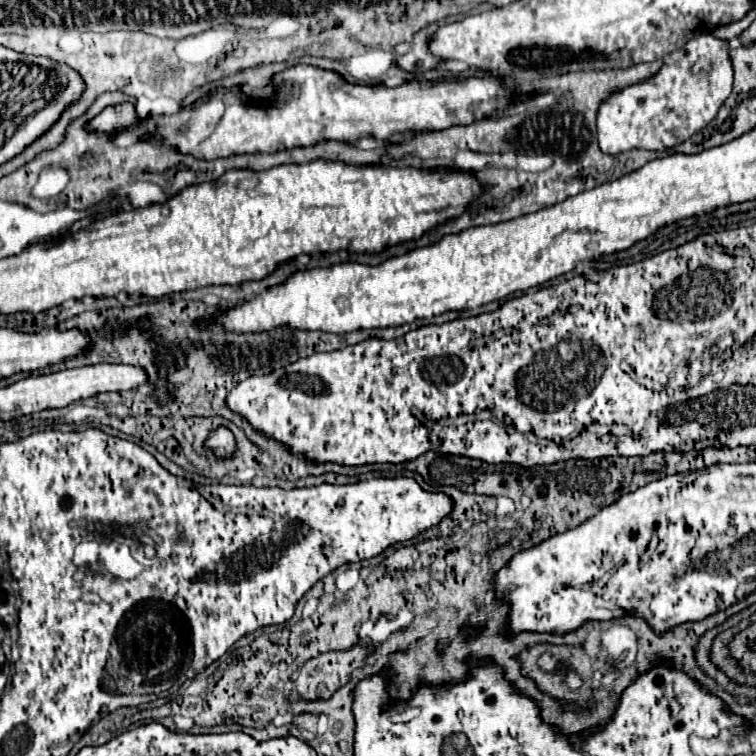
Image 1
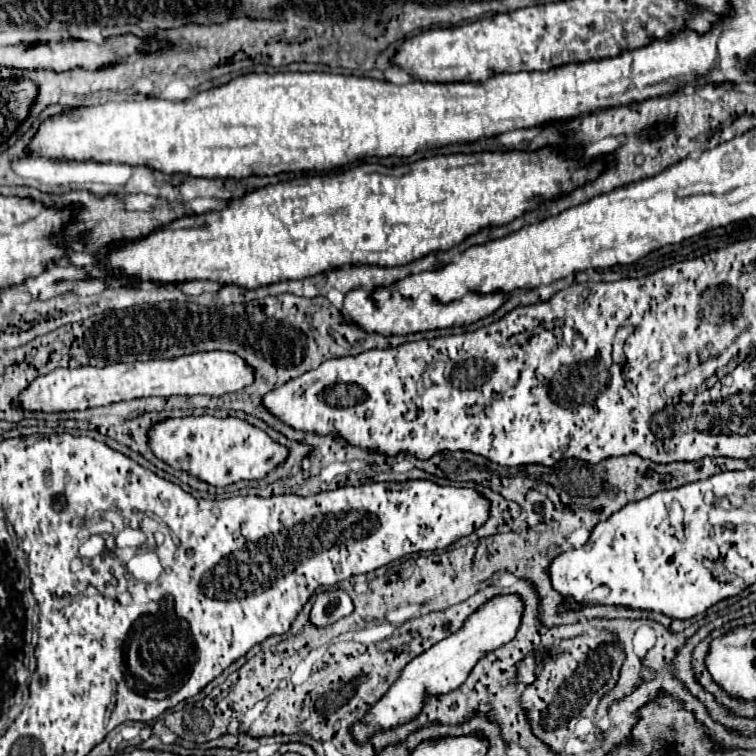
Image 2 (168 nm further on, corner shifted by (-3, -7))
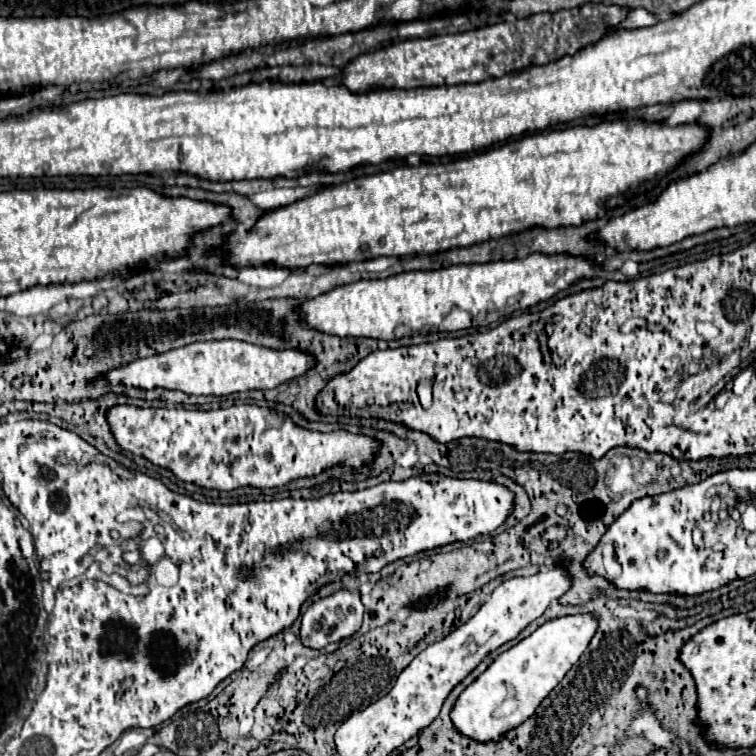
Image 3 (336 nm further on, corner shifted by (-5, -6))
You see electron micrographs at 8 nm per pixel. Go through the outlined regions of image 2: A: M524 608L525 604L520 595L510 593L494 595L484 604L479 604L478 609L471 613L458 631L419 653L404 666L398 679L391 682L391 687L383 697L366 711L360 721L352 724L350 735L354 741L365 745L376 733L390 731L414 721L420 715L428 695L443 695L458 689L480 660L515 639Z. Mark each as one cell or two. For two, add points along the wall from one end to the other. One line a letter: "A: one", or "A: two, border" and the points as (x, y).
A: one

